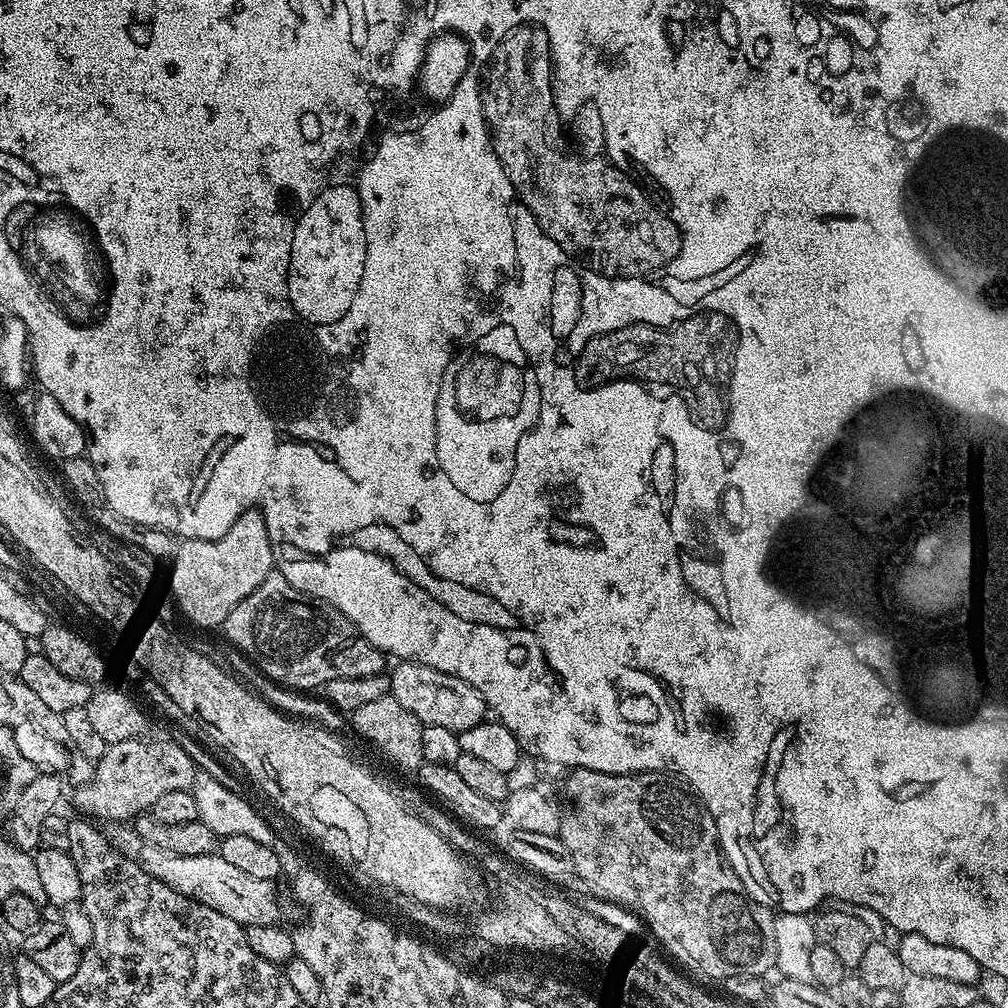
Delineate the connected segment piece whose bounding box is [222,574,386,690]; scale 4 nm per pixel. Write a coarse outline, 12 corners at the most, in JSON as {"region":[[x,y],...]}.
{"region":[[279,574],[225,638],[269,679],[320,690],[378,676],[385,653]]}

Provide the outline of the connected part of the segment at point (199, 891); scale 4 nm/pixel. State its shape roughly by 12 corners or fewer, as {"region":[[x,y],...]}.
{"region":[[109,823],[115,848],[241,926],[281,919],[277,881],[218,854],[179,856]]}

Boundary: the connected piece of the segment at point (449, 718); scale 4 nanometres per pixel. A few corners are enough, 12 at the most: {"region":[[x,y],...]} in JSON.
{"region":[[405,660],[390,695],[458,734],[489,715],[470,682]]}

